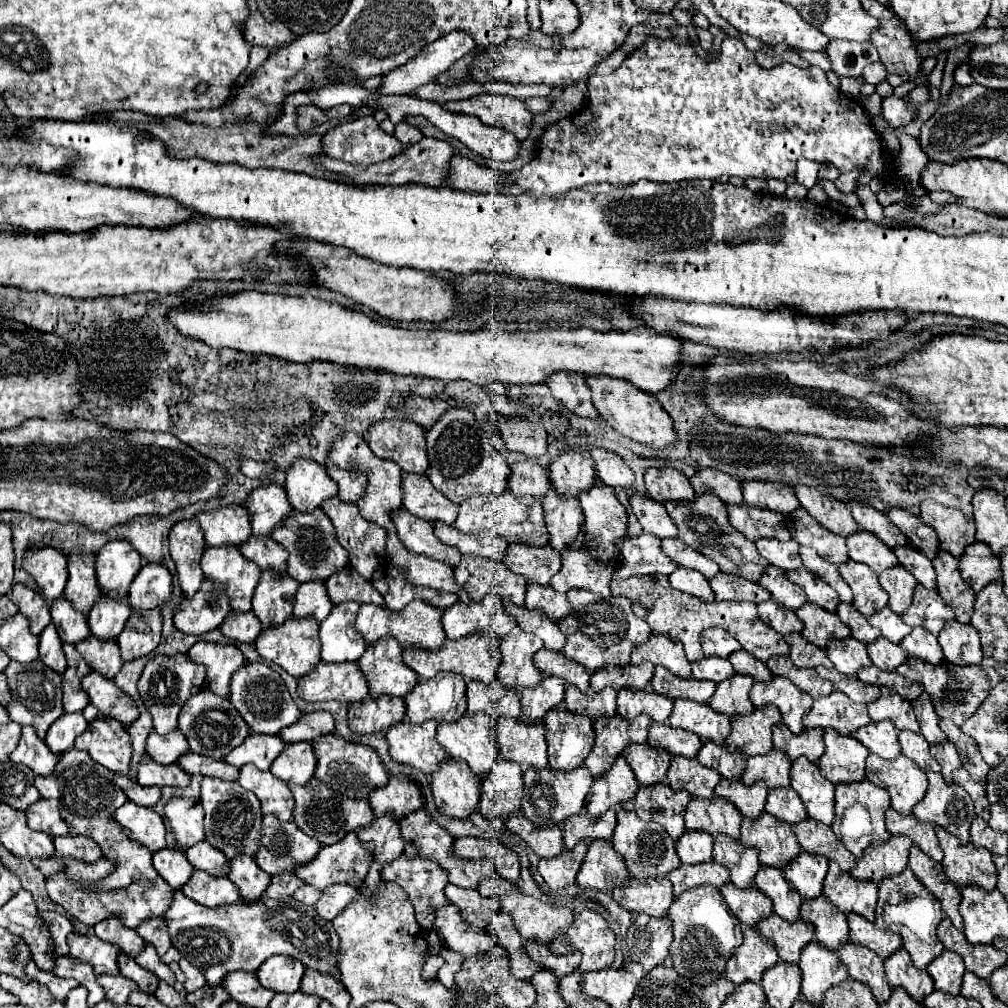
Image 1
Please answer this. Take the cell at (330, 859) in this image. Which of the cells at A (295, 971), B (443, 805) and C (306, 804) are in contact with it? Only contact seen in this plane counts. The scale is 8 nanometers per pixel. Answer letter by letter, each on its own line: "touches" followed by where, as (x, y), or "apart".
A: apart
B: apart
C: touches (339, 839)

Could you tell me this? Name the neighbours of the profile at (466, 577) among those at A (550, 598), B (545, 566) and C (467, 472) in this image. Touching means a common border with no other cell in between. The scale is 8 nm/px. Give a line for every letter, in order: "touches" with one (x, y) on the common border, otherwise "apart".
A: touches (525, 593)
B: touches (515, 572)
C: apart

